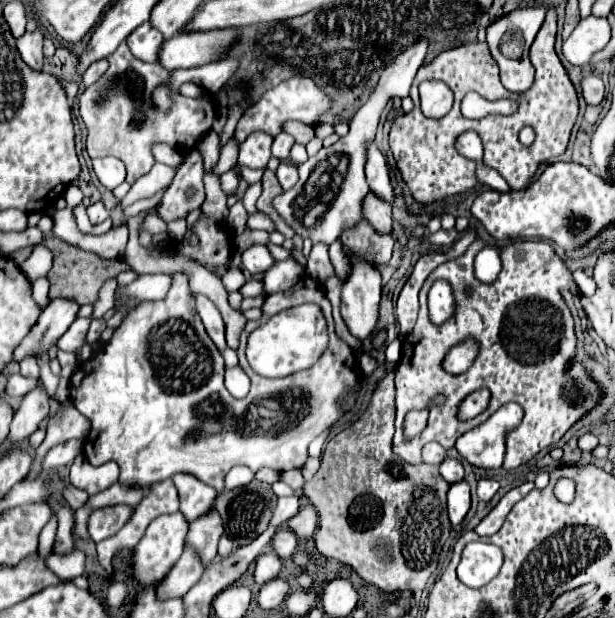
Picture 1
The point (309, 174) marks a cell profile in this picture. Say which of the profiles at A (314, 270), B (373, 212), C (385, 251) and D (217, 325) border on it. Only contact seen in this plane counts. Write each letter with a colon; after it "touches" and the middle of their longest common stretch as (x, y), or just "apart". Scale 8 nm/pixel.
A: touches (321, 242)
B: touches (362, 201)
C: touches (347, 228)
D: apart

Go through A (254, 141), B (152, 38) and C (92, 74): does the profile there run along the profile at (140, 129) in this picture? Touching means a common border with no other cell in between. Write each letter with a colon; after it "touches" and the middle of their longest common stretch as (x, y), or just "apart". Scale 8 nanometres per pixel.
A: apart
B: touches (137, 57)
C: touches (101, 76)

